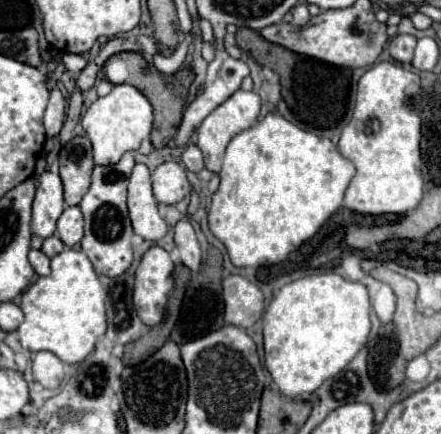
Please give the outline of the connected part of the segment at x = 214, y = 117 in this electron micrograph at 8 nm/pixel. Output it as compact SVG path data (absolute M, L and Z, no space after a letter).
M237 89L225 103L221 103L215 111L211 111L203 123L199 125L197 129L197 147L203 151L203 159L205 159L205 167L213 173L219 173L221 171L221 163L223 163L223 155L225 155L225 147L229 145L229 141L255 125L257 121L257 115L259 115L259 109L261 109L261 101L259 101L259 95L255 95L253 91L243 91L243 89Z

